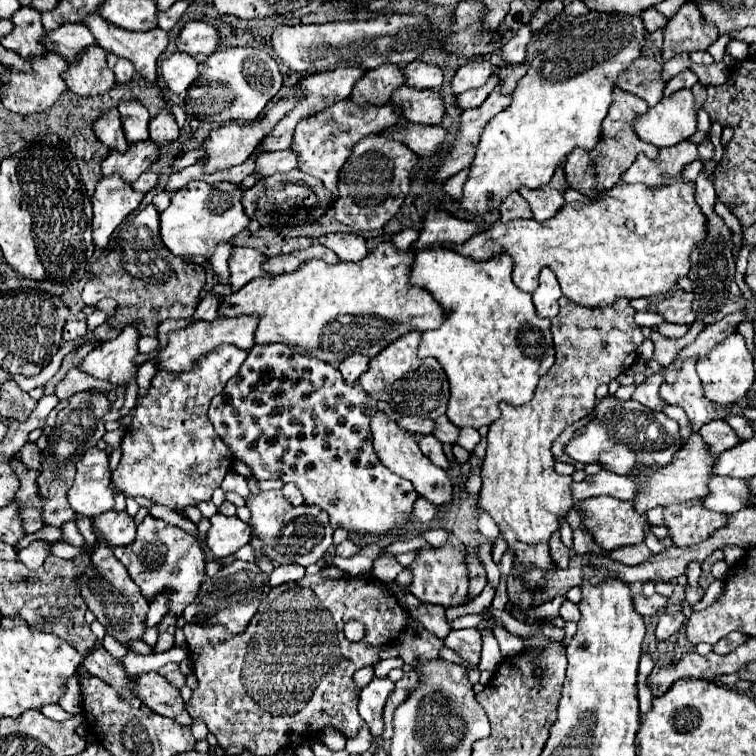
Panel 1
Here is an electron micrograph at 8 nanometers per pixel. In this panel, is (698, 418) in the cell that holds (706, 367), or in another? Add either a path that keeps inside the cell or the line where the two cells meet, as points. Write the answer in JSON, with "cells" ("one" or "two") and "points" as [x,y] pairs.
{"cells":"two","points":[[698,359],[698,362],[696,363],[696,371],[699,375],[699,378],[701,379],[703,394],[718,408]]}

